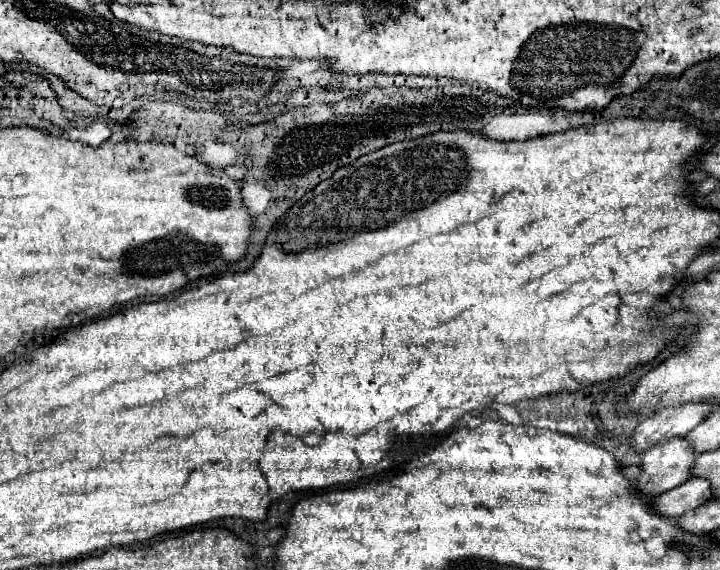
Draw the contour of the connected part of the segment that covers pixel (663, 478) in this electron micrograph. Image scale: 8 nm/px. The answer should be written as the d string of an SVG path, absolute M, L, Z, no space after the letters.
M672 438L648 448L640 462L642 474L636 480L636 488L650 496L658 496L684 484L692 478L694 458L696 450L684 438Z

